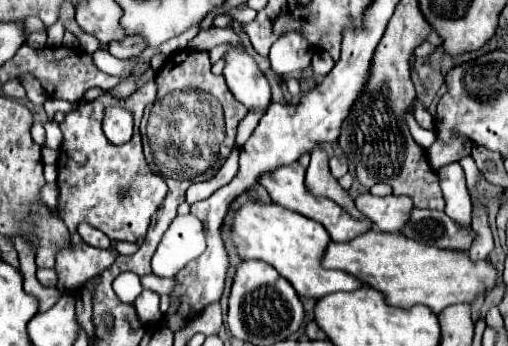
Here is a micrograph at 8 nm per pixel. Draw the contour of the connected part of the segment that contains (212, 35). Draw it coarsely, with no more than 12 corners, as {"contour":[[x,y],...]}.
{"contour":[[207,26],[189,42],[191,50],[225,43],[243,47],[231,28]]}

